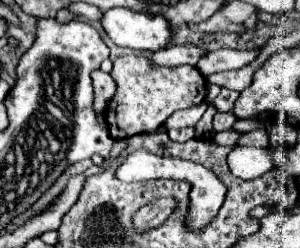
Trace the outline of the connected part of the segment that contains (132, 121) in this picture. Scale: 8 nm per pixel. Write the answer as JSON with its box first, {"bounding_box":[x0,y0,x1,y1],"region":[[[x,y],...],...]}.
{"bounding_box":[106,54,206,140],"region":[[[148,54],[122,56],[114,60],[114,70],[110,72],[118,82],[116,96],[106,108],[106,124],[114,140],[130,138],[148,130],[156,130],[166,122],[176,110],[190,108],[204,102],[206,98],[206,80],[194,66],[176,66],[176,68],[154,68]]]}

